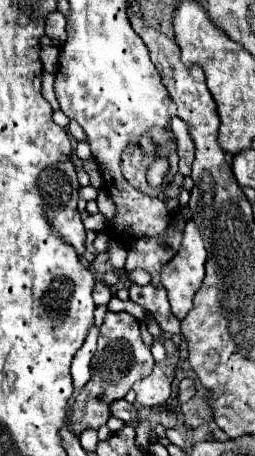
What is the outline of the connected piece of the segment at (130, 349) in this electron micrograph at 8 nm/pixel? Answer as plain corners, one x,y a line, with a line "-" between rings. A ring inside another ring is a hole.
107,312
101,332
99,332
99,346
91,360
91,380
79,392
73,404
73,430
81,434
85,428
99,428
109,420
109,404
111,400
125,398
131,386
149,376
155,360
151,356
149,346
143,342
139,332
139,322
135,316
127,312

